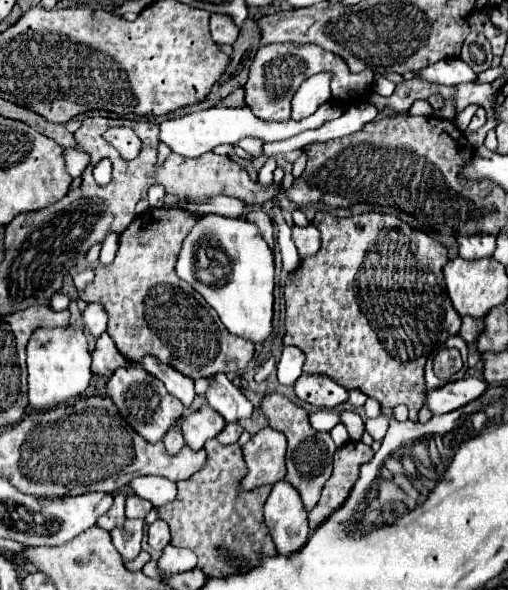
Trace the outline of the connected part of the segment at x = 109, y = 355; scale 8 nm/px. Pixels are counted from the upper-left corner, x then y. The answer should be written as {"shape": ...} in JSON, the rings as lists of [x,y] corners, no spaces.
{"shape":[[[107,332],[102,333],[98,337],[96,349],[92,353],[92,371],[98,373],[98,375],[110,377],[116,367],[124,367],[124,365],[128,365],[128,359],[124,359],[120,355],[120,351],[116,349],[112,337]]]}

